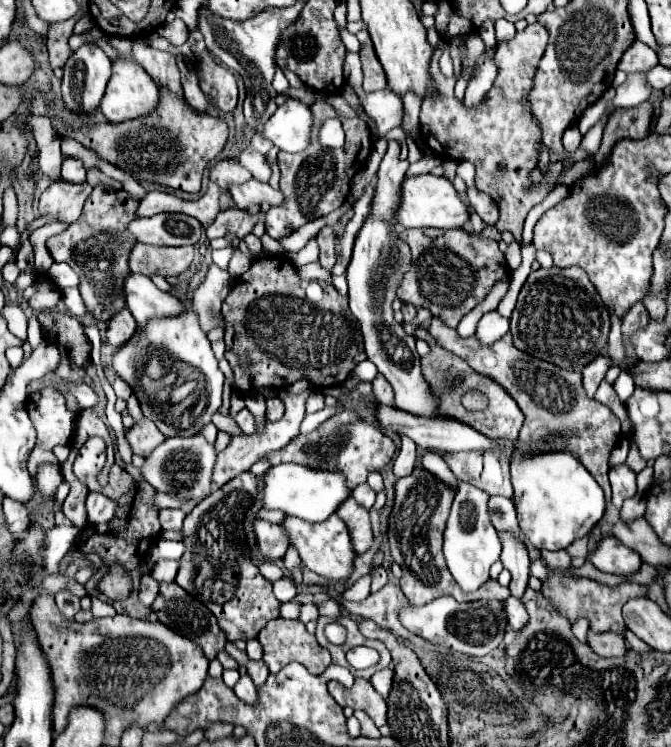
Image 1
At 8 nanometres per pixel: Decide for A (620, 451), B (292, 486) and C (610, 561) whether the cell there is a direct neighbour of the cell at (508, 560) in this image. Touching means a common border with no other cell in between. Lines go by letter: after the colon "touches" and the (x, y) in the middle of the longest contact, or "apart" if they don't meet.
A: apart
B: apart
C: apart

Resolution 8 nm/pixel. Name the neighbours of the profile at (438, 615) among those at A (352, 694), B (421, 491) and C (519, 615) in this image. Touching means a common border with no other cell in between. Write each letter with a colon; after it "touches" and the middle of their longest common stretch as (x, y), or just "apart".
A: apart
B: touches (455, 599)
C: touches (504, 616)

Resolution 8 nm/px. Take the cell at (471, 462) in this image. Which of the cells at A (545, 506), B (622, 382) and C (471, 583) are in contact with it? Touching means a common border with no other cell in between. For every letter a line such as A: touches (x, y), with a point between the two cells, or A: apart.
A: touches (509, 475)
B: apart
C: touches (475, 486)

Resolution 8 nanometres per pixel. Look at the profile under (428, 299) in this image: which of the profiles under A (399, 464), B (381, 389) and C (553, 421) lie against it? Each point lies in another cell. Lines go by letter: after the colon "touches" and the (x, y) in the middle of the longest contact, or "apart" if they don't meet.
A: apart
B: apart
C: touches (443, 322)

